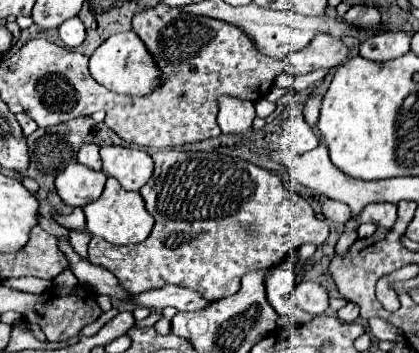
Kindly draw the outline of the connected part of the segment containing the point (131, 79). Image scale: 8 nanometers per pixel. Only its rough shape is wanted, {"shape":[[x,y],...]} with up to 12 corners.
{"shape":[[133,31],[115,33],[89,59],[97,83],[145,95],[159,69]]}

